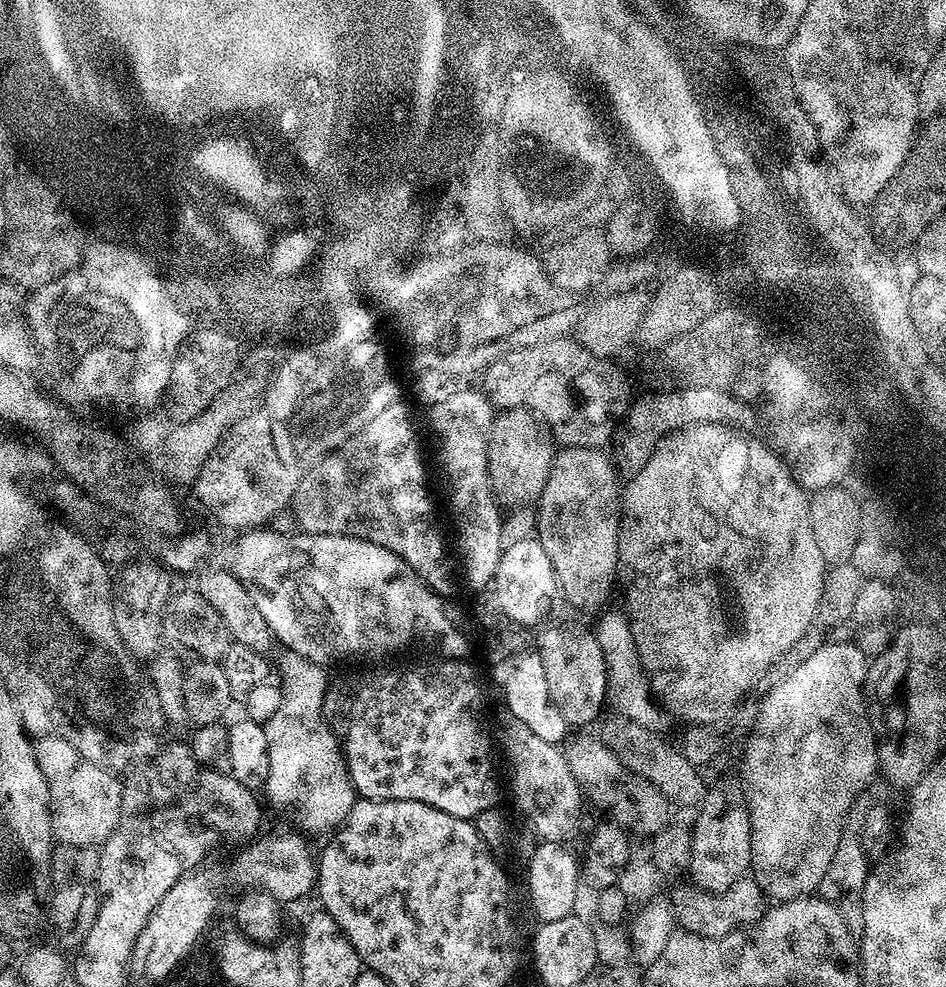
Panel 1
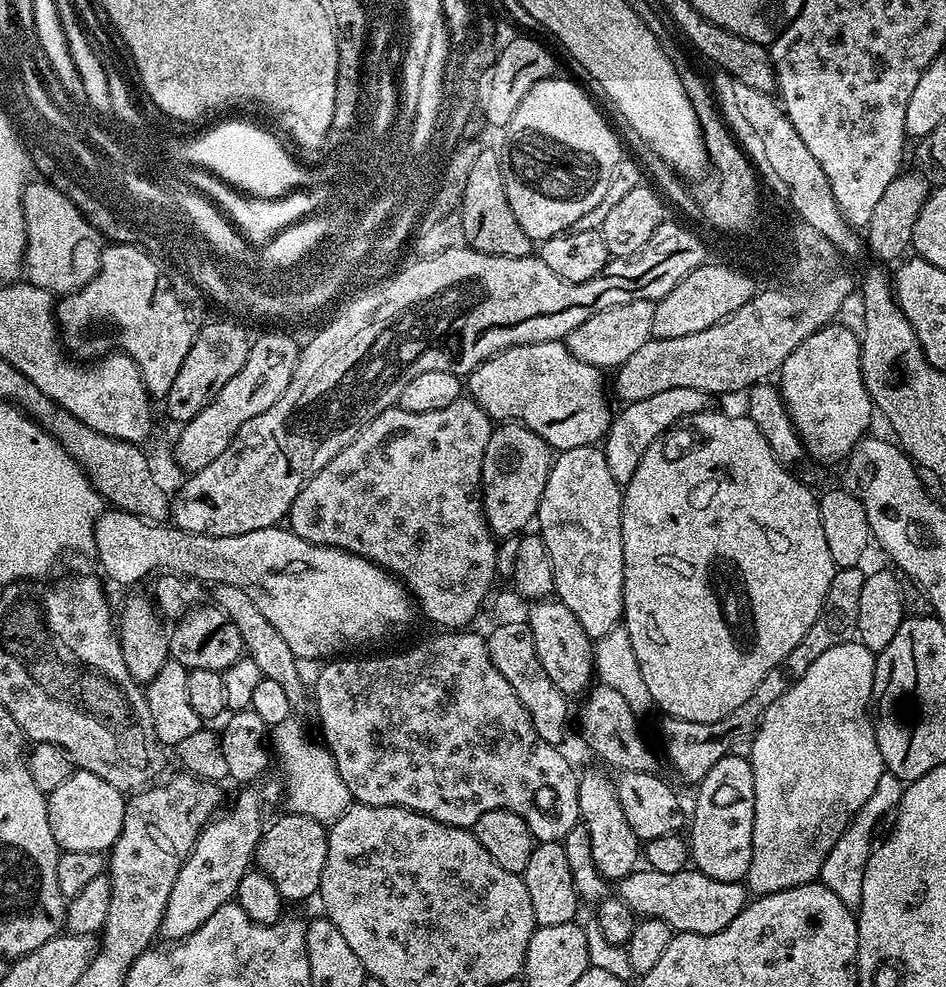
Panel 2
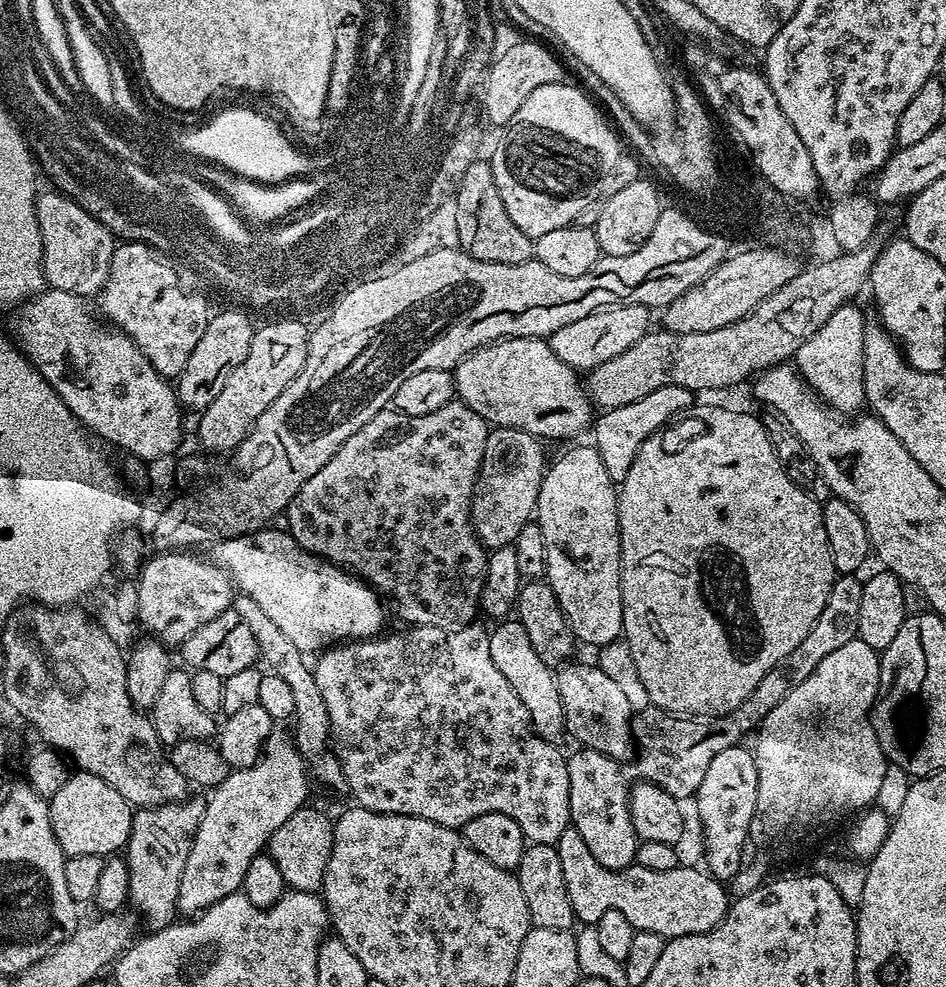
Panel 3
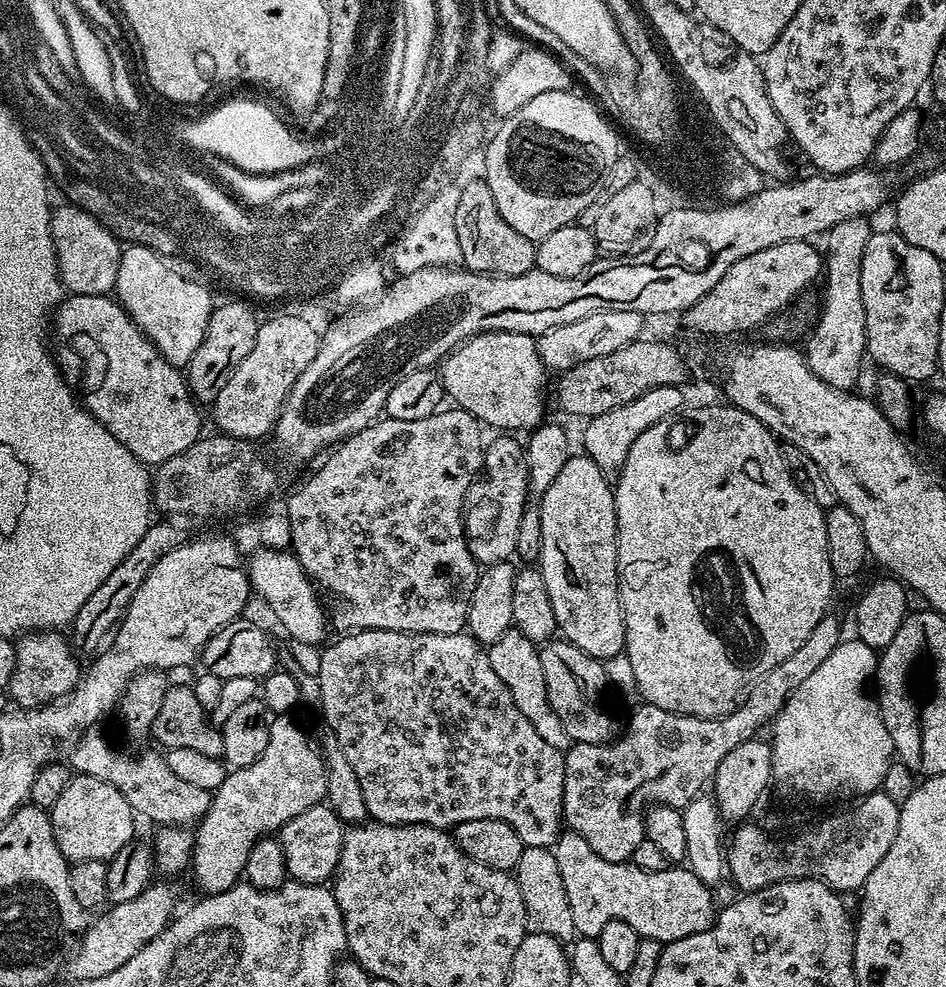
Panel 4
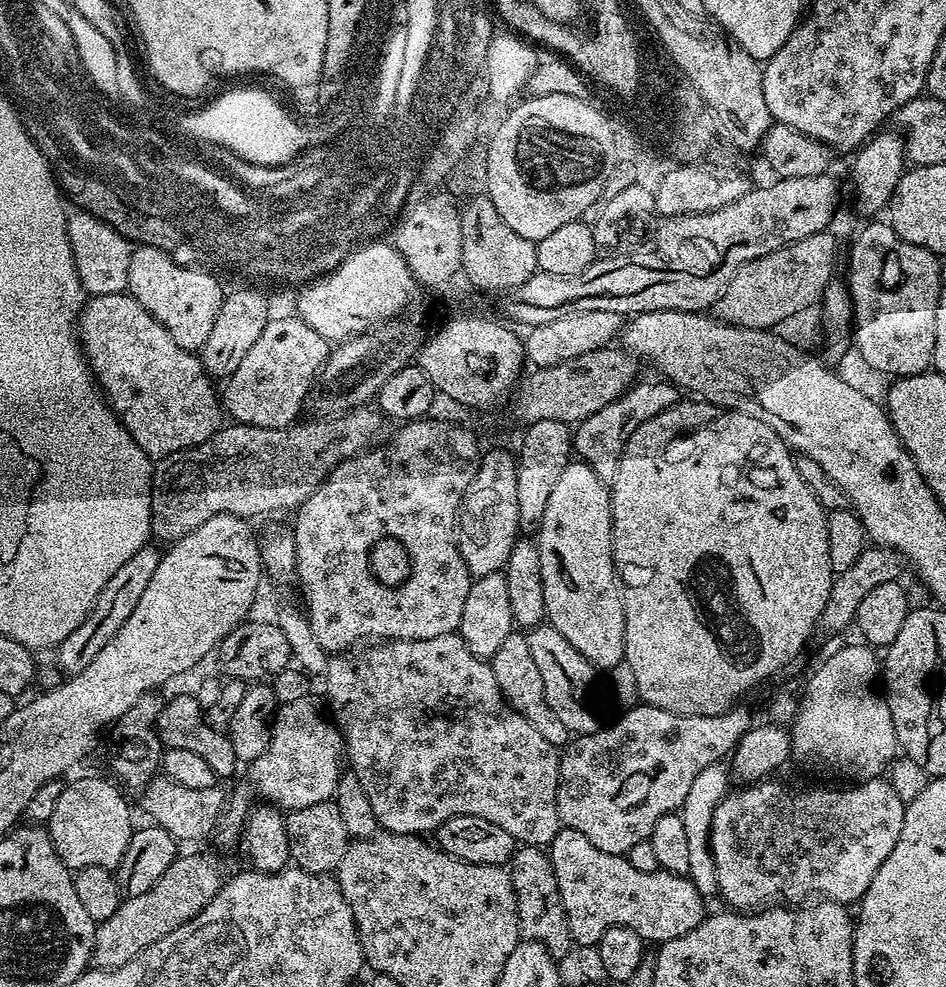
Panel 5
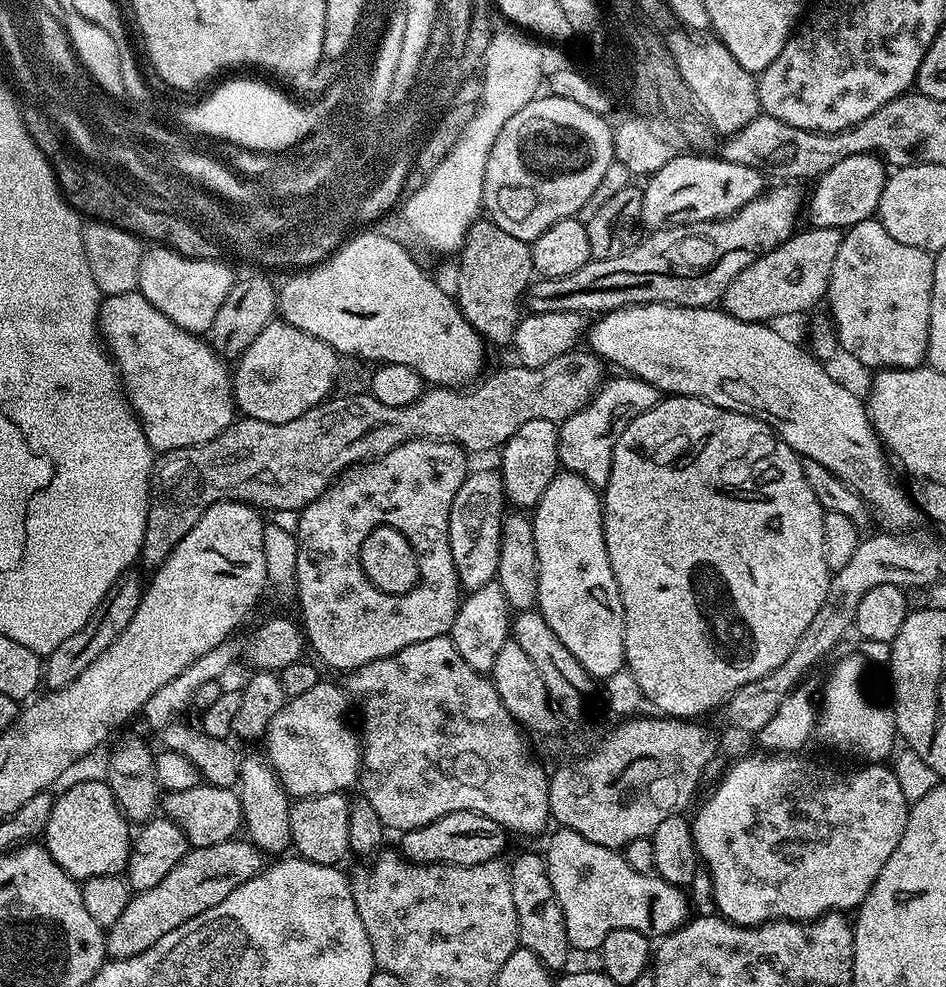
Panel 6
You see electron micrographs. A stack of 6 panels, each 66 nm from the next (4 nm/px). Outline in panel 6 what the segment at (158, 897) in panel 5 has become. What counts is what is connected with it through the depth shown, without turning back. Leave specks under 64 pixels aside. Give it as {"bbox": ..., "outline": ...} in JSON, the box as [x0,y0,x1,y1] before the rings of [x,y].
{"bbox":[104,838,265,960],"outline":[[[233,838],[214,846],[192,848],[182,862],[178,862],[178,866],[174,866],[162,882],[158,882],[158,886],[150,886],[150,890],[137,892],[129,899],[118,922],[106,929],[104,947],[107,955],[113,960],[125,960],[134,954],[142,954],[142,950],[150,950],[162,934],[170,934],[170,930],[178,930],[182,922],[190,922],[190,918],[210,910],[210,906],[218,906],[230,890],[242,886],[242,882],[254,878],[265,867],[265,853],[255,848],[247,838]]]}

